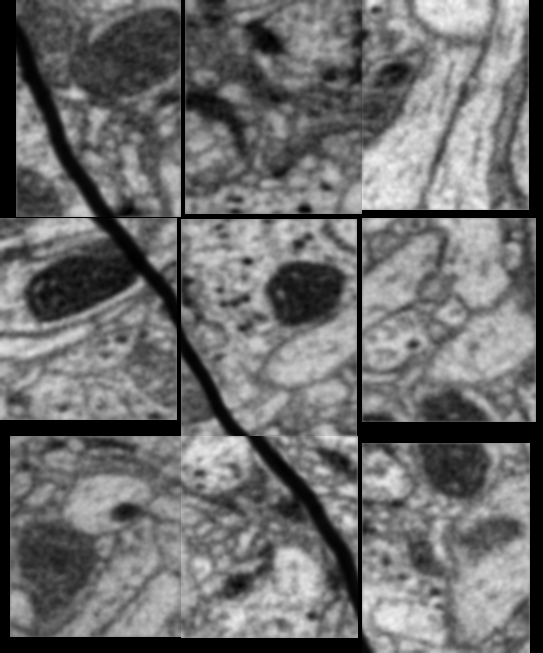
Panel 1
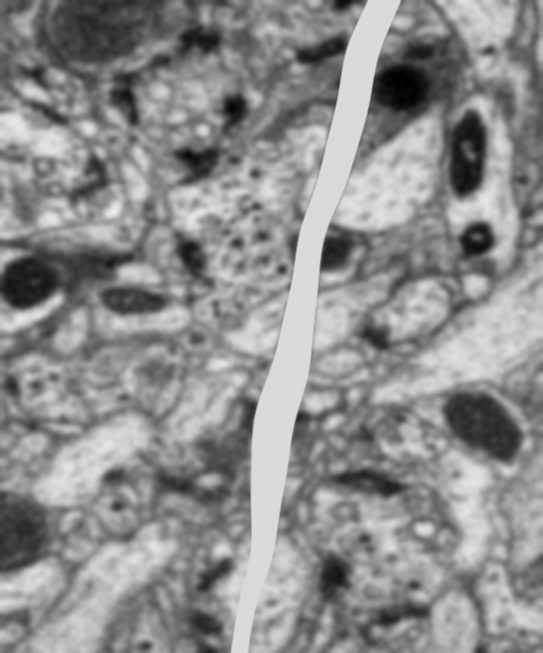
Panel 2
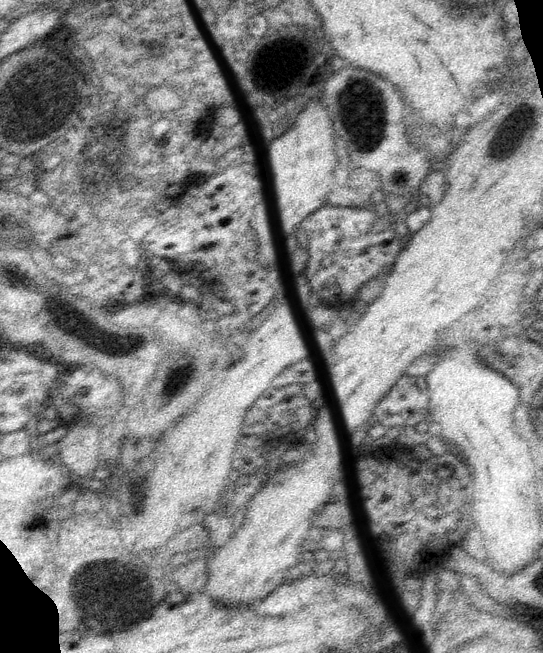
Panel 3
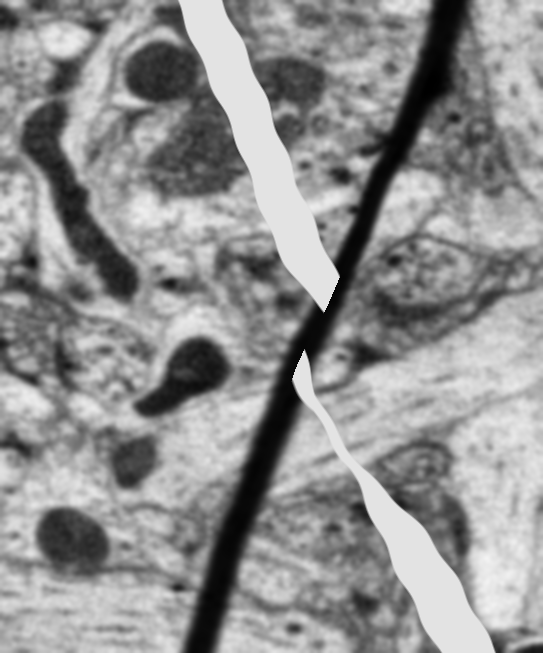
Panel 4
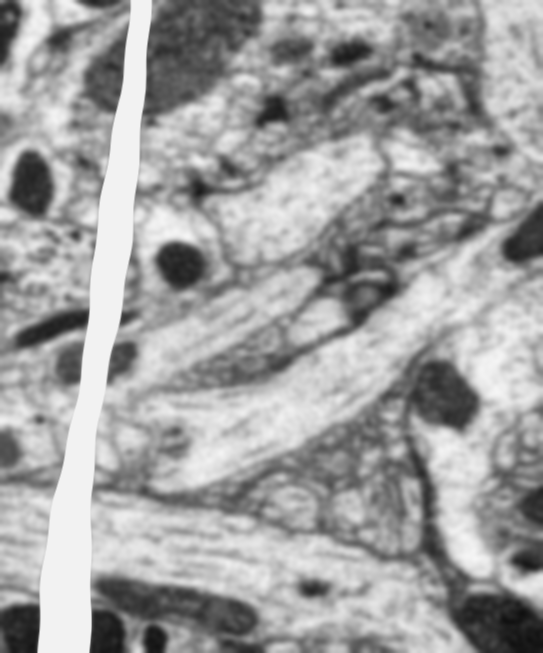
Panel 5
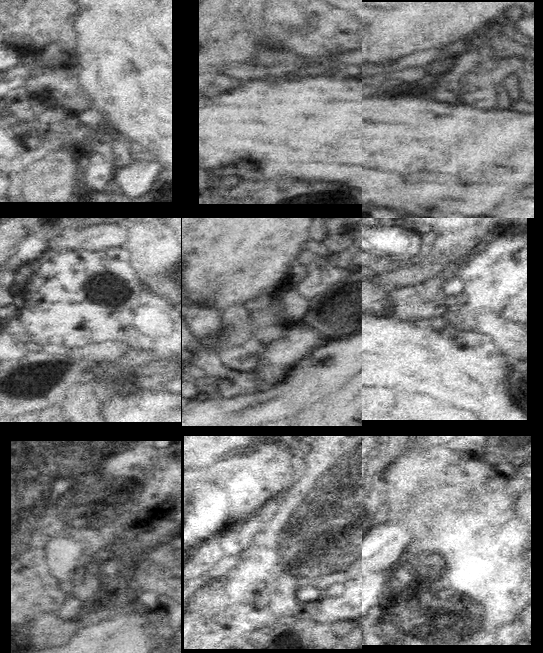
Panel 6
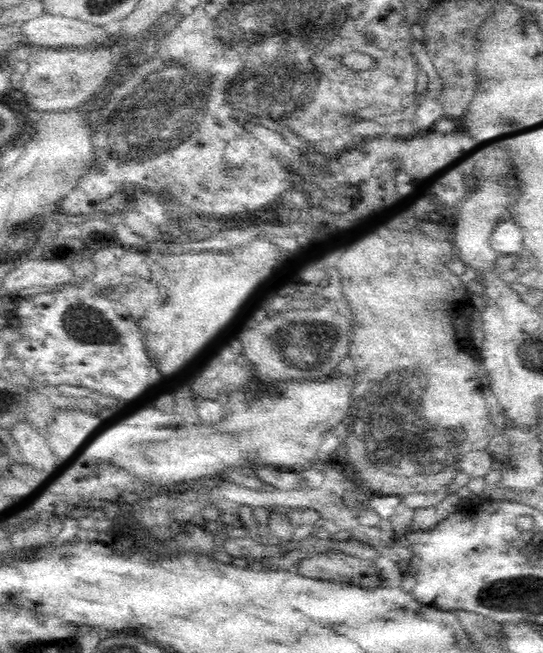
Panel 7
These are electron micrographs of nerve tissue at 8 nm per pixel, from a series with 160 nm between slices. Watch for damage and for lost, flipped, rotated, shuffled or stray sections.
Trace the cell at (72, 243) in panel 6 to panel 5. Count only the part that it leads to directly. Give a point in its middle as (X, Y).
(90, 211)

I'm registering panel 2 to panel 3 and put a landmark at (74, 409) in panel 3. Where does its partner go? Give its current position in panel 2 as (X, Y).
(40, 338)

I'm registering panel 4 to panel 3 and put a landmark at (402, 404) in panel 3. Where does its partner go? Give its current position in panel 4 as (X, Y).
(419, 456)

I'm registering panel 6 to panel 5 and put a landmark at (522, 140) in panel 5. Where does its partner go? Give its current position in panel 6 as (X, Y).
(129, 119)

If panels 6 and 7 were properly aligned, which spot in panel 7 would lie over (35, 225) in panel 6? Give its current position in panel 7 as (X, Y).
(26, 251)

